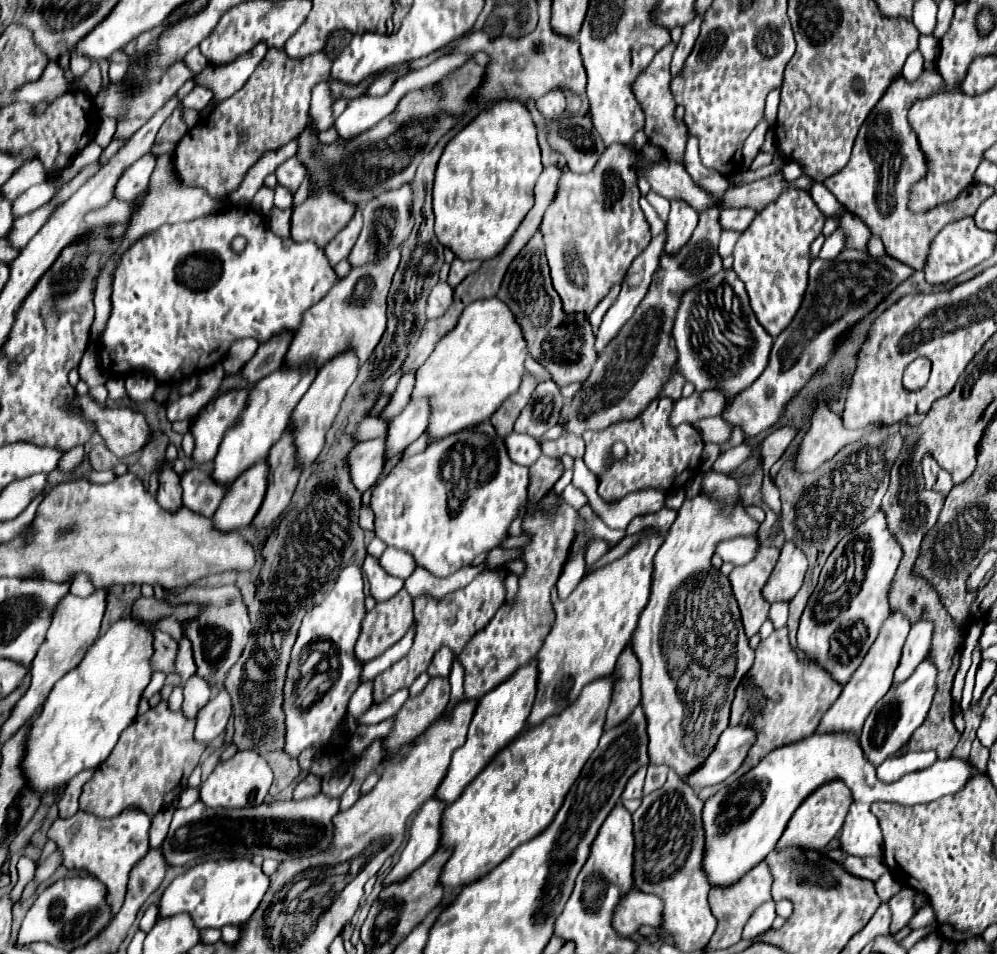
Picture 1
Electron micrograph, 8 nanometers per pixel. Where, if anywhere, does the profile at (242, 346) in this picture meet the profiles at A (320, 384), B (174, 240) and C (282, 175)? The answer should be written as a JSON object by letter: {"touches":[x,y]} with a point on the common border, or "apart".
{"A":"apart","B":{"touches":[243,338]},"C":"apart"}

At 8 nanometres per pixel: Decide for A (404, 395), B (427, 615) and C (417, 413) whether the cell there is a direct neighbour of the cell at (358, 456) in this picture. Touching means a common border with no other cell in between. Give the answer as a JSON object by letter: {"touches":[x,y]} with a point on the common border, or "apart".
{"A":"apart","B":"apart","C":{"touches":[385,450]}}

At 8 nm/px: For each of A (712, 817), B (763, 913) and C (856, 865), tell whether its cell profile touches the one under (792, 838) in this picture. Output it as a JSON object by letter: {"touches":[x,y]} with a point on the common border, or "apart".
{"A":{"touches":[810,794]},"B":"apart","C":"apart"}

